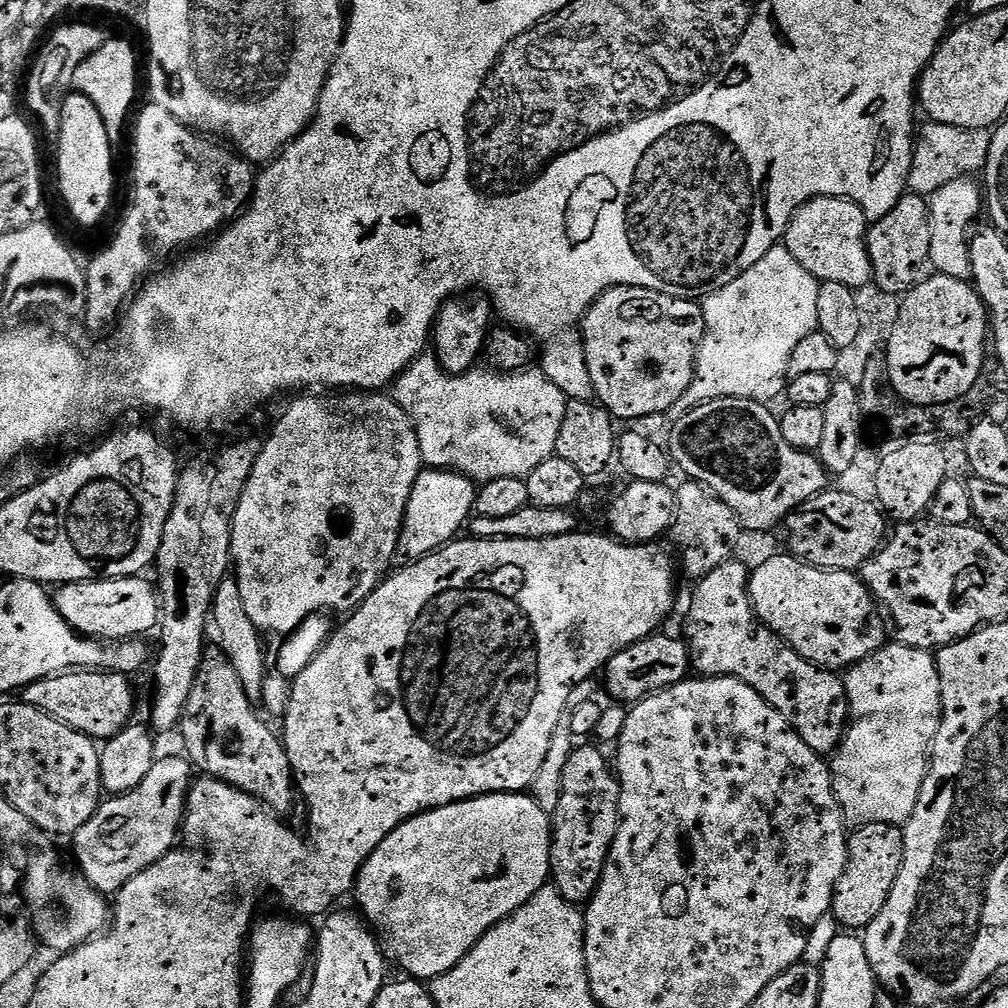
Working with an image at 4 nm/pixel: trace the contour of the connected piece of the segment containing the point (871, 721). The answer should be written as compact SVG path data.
M895 642L885 643L873 656L859 660L843 677L848 695L848 731L830 760L832 789L845 825L853 829L864 824L907 824L928 773L932 739L940 725L940 679L932 652Z

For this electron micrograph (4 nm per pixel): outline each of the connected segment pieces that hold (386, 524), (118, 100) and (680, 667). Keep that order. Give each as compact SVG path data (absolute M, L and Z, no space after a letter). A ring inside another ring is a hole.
M340 390L335 394L304 394L284 412L284 417L276 424L272 437L263 441L258 458L250 470L250 478L242 490L238 510L232 523L232 560L234 568L240 571L238 583L242 590L242 602L250 622L262 634L277 632L280 638L287 637L306 622L306 618L332 612L351 613L360 607L361 598L370 595L389 571L388 563L396 560L396 547L400 541L400 531L406 514L406 504L410 502L410 490L422 470L420 447L416 427L408 410L391 395L380 390Z
M109 38L102 47L94 50L94 54L90 54L90 58L86 58L86 62L82 62L82 66L78 66L78 70L74 70L71 87L94 102L98 114L102 114L108 136L114 142L119 141L123 134L128 115L129 120L133 115L132 103L136 100L136 75L139 72L135 46L128 40L116 38Z
M657 634L648 636L644 640L639 640L636 644L632 644L626 650L622 650L614 658L610 658L606 667L602 672L602 684L606 689L607 695L613 696L613 701L620 702L639 702L645 700L648 696L652 696L655 692L664 692L670 686L681 684L684 680L689 679L690 673L693 671L692 655L688 652L688 645L679 635L664 636L665 634Z

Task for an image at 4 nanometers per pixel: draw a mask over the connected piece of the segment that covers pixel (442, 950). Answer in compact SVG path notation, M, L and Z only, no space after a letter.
M492 792L488 796L475 796L473 800L460 800L457 804L447 804L441 808L433 808L431 812L422 812L419 816L410 818L404 824L399 824L395 830L386 837L370 854L370 858L362 866L362 870L356 879L354 897L360 903L359 911L365 921L374 929L380 947L384 949L385 957L392 960L401 968L401 973L415 978L421 982L437 980L442 974L454 970L466 954L476 945L499 920L505 920L510 914L523 906L538 890L549 883L552 867L550 866L550 854L552 853L552 826L553 821L549 813L544 812L540 802L528 794L519 792Z

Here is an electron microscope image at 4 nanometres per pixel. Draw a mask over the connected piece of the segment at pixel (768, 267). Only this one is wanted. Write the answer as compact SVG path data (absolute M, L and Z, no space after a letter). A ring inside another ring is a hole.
M777 246L746 274L734 278L730 286L722 286L713 296L703 301L704 309L704 341L701 342L696 355L696 375L688 389L686 404L688 408L697 408L708 400L717 400L733 396L743 400L759 400L772 402L776 395L783 393L788 376L790 354L794 354L794 346L806 338L806 334L817 331L818 322L818 290L821 281L815 280L800 265L798 258L790 254L786 246Z

